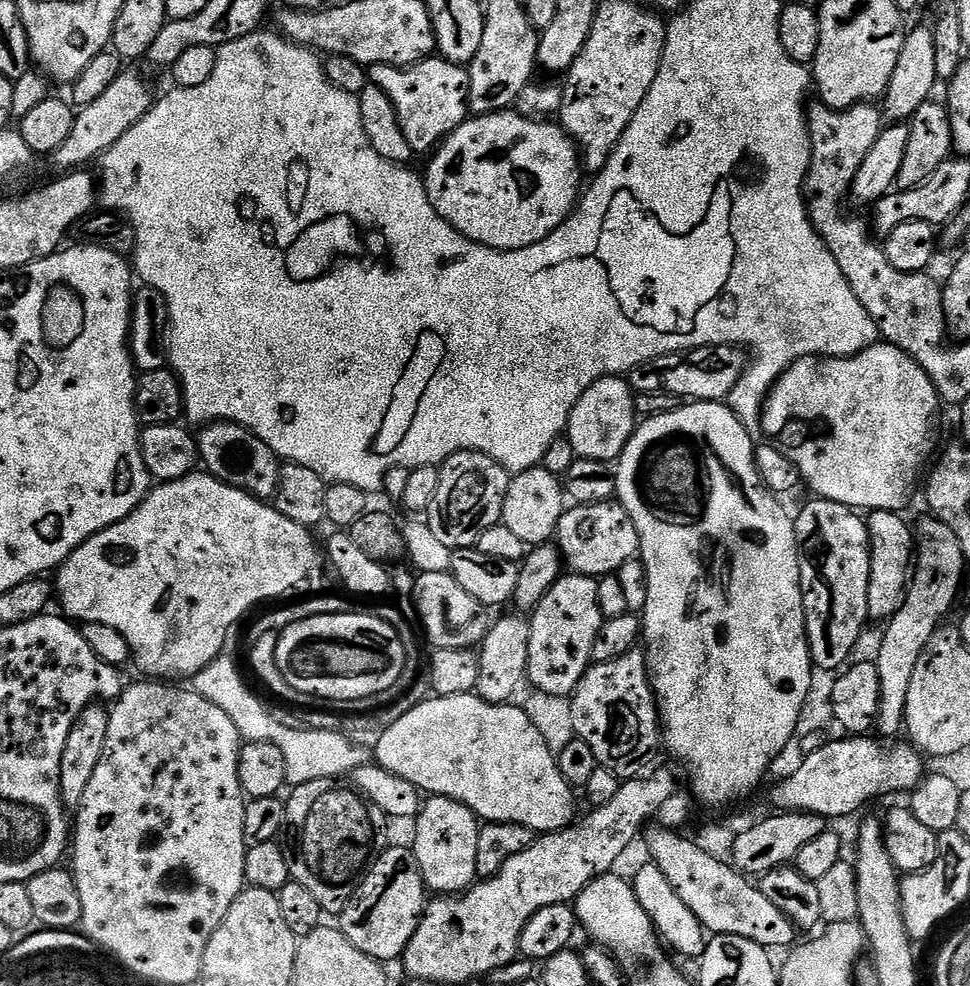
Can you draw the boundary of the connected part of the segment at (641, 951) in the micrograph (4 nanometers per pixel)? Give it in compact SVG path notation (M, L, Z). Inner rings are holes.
M616 875L598 876L580 891L574 901L579 927L583 931L585 928L599 947L607 948L617 957L623 958L629 952L636 960L656 960L662 949L656 926L646 910L642 910L635 887Z

